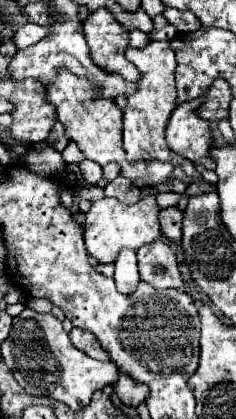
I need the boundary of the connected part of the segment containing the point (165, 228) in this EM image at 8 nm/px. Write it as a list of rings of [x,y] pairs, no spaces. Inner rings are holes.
[[[166,207],[166,209],[160,209],[158,217],[160,217],[162,233],[170,241],[180,243],[180,237],[182,237],[182,211],[178,207]]]

